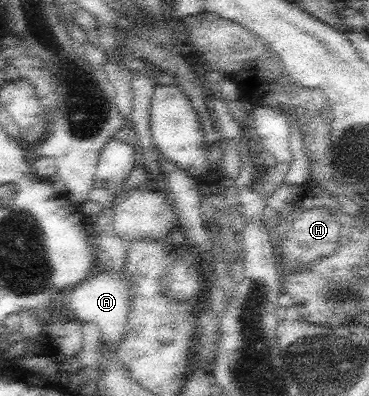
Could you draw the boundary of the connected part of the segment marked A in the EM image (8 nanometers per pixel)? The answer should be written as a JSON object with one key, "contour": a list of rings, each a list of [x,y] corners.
{"contour":[[[95,272],[82,283],[79,283],[71,292],[63,297],[63,310],[70,315],[70,319],[93,323],[98,325],[102,340],[111,348],[119,348],[126,334],[130,306],[132,305],[130,290],[132,286],[123,273],[112,275],[111,273]]]}

